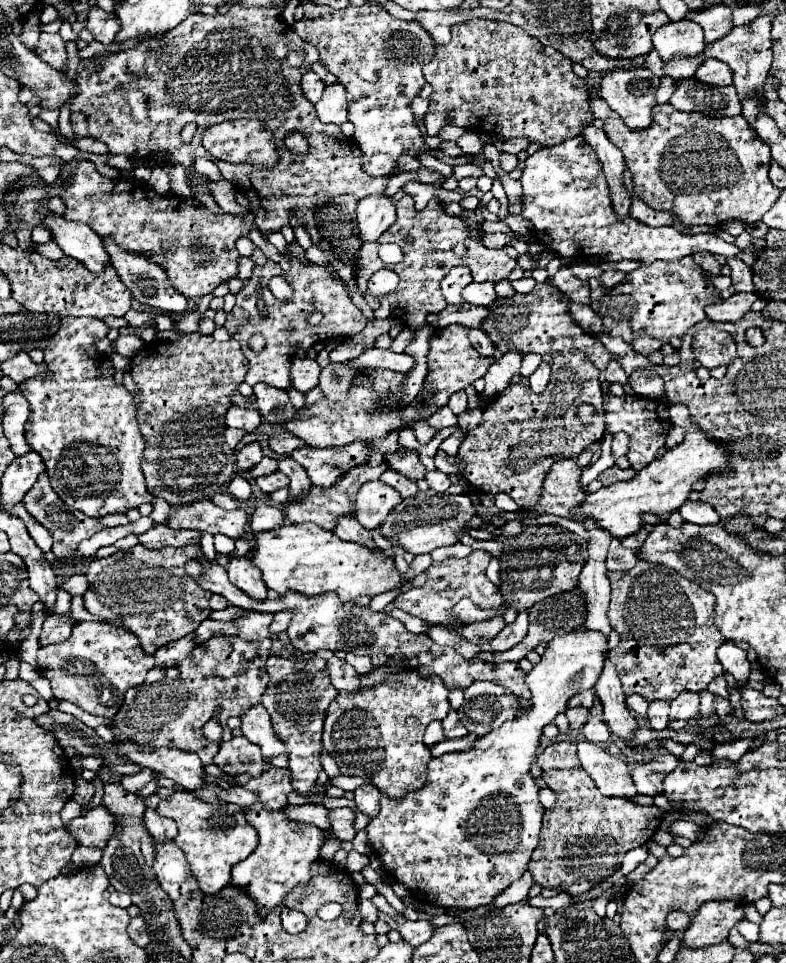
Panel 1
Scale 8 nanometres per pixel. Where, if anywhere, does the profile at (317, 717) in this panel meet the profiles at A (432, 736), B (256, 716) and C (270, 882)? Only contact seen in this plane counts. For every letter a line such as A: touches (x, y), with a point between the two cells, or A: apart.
A: apart
B: touches (273, 728)
C: touches (291, 781)

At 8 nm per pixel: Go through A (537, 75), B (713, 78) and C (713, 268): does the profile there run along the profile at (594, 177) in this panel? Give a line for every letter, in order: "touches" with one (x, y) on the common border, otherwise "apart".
A: touches (561, 142)
B: apart
C: touches (704, 251)

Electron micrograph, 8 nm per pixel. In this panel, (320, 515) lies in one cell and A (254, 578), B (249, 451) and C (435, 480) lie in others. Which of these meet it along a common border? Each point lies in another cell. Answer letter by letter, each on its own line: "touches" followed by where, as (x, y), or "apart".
A: apart
B: apart
C: apart

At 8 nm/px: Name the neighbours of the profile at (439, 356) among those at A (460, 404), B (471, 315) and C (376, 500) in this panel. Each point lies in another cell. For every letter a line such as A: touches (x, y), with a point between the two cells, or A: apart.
A: touches (452, 394)
B: touches (451, 324)
C: apart

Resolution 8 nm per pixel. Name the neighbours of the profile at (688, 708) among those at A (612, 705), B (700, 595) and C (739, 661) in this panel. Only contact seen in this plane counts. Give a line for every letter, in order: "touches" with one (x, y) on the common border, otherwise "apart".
A: apart
B: touches (684, 690)
C: apart

